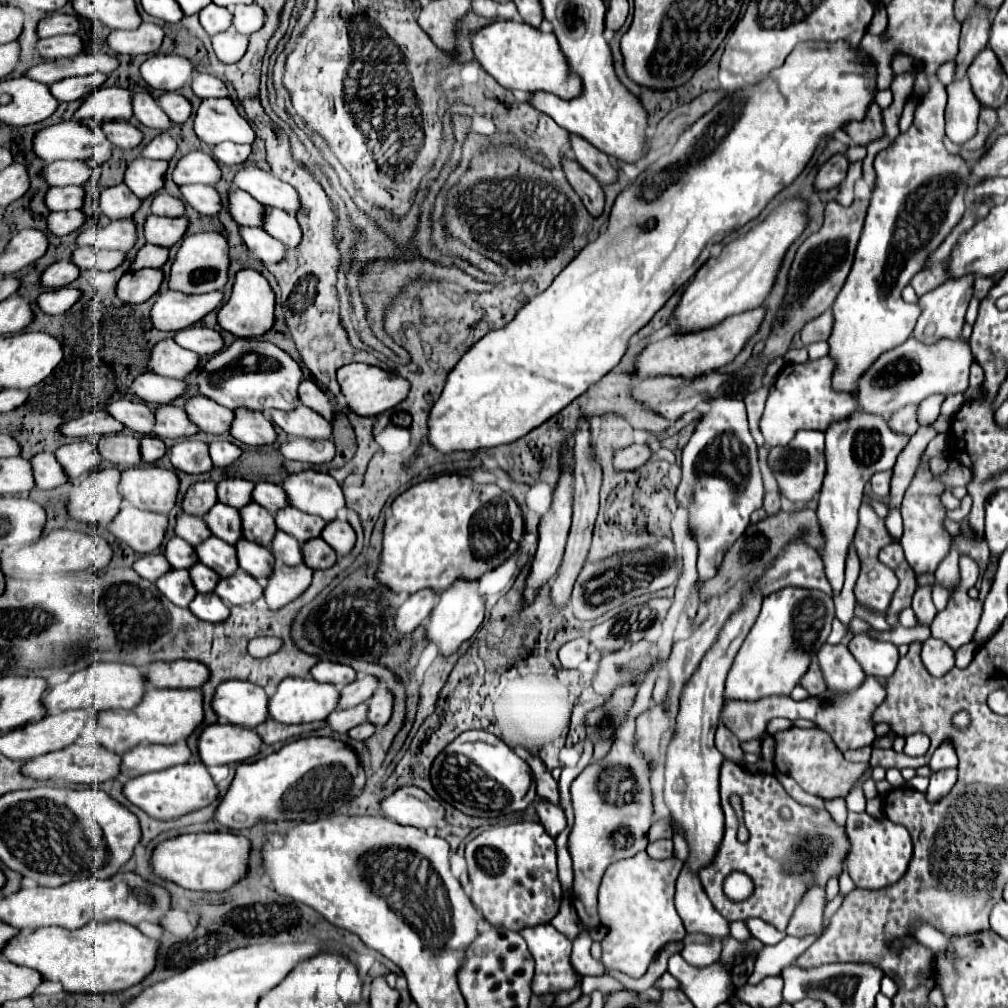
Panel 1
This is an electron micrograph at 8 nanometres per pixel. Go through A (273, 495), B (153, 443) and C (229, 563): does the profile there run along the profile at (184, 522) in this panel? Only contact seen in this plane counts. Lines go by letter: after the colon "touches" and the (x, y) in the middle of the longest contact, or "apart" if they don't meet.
A: apart
B: apart
C: touches (204, 541)

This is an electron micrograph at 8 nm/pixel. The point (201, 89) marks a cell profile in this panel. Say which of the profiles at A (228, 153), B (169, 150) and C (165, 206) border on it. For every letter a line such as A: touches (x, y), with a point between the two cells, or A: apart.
A: apart
B: apart
C: apart

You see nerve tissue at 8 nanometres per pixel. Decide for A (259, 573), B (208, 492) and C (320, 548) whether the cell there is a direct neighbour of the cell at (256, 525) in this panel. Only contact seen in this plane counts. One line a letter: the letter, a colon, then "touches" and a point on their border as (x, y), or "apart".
A: touches (257, 543)
B: apart
C: apart

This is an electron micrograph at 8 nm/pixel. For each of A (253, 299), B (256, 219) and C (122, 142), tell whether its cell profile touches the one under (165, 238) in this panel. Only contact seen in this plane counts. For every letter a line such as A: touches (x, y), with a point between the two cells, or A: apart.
A: apart
B: apart
C: apart

